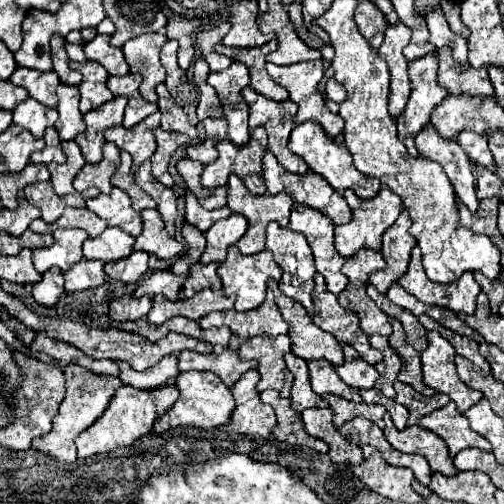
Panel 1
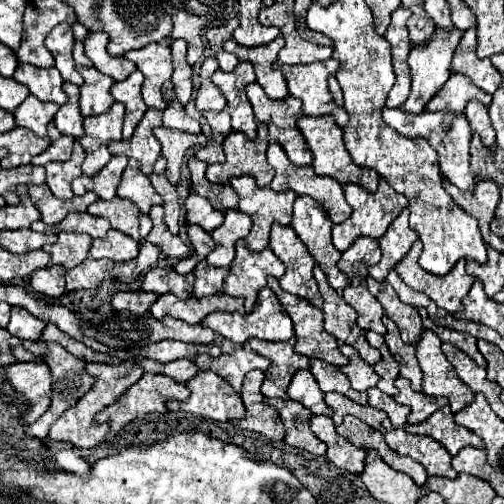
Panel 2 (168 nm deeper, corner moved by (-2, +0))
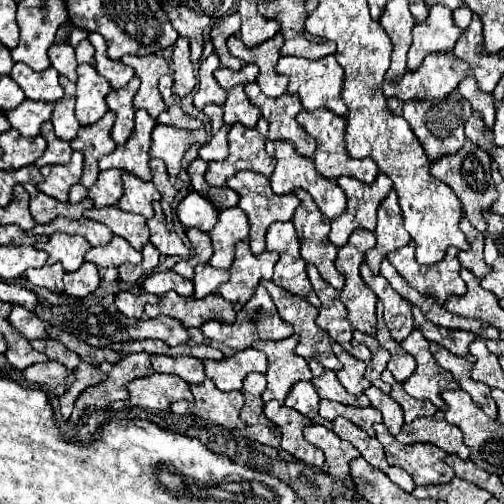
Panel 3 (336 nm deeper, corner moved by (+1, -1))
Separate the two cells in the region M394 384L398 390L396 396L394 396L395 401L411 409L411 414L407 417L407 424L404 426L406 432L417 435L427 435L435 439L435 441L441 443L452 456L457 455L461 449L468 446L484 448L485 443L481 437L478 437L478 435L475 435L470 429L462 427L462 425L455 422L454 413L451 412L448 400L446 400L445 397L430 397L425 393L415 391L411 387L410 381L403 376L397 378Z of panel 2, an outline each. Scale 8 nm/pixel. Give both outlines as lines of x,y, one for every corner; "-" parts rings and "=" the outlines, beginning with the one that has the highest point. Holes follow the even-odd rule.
403,376
397,378
394,384
398,390
396,396
394,396
395,401
411,409
411,414
407,417
407,424
422,423
435,411
448,405
448,400
445,397
430,397
425,393
415,391
411,387
410,381
=
449,405
435,411
422,423
416,423
416,425
406,424
404,428
406,432
427,435
435,439
452,456
457,455
465,447
484,448
485,445
481,437
455,422
454,413
451,412

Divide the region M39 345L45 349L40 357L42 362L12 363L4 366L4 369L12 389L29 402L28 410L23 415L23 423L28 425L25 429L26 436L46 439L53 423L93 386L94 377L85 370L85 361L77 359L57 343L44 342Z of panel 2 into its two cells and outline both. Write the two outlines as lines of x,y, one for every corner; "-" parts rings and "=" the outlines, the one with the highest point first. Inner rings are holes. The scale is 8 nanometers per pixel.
44,342
39,343
39,345
45,349
40,358
42,358
42,363
46,363
51,372
53,398
51,398
49,408
41,417
39,417
39,419
37,419
37,421
35,421
35,423
26,427
25,433
28,437
46,439
48,438
48,433
50,428
52,428
53,423
61,417
65,410
72,408
73,405
89,391
90,387
93,386
94,377
89,375
87,370
85,370
85,361
77,359
77,357
71,355
69,351
66,351
66,349
63,349
63,347
60,347
57,343
=
19,362
6,365
4,369
12,389
29,402
23,423
32,425
49,408
53,398
49,367
42,362

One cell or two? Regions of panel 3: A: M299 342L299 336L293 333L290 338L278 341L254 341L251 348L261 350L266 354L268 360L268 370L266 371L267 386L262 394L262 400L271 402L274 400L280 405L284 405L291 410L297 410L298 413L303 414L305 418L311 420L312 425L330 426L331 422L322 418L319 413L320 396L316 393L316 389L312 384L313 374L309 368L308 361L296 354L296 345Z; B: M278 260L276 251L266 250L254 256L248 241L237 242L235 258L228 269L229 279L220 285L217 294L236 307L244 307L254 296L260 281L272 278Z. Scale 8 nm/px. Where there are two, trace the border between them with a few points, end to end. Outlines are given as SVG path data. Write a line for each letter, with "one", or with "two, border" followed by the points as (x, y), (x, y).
A: two, border (310, 381), (298, 381), (289, 390), (283, 404)
B: one

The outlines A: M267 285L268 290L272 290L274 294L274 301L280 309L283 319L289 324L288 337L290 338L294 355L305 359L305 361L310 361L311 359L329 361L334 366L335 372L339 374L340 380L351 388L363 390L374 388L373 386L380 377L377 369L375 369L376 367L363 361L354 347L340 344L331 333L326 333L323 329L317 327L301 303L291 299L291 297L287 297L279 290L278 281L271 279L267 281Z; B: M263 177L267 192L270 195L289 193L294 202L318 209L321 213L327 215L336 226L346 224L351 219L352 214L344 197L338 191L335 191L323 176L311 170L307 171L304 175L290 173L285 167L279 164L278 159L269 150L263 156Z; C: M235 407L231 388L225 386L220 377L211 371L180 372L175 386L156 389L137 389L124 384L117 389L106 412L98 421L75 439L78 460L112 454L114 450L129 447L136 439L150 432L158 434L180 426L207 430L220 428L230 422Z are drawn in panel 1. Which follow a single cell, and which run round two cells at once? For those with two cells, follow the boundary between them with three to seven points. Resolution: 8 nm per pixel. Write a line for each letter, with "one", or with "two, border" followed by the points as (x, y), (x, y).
A: two, border (342, 344), (343, 361), (341, 364), (334, 366)
B: one
C: two, border (176, 385), (176, 389), (179, 392), (178, 397), (154, 421), (152, 431)

